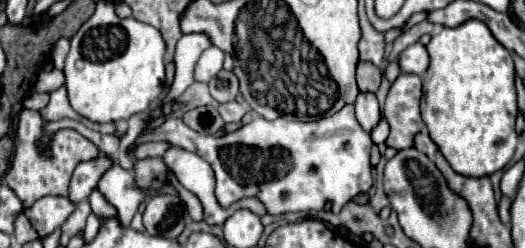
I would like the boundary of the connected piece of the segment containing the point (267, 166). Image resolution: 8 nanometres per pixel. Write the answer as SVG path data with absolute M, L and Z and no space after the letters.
M346 104L340 112L328 116L328 118L320 118L316 122L290 122L286 118L276 118L276 120L266 120L262 116L254 118L252 122L240 126L238 130L230 132L230 134L222 134L222 136L210 136L210 134L200 134L200 132L194 132L192 128L188 128L182 120L176 120L176 118L170 118L166 120L164 124L160 124L158 128L154 130L142 130L140 136L136 138L136 142L132 144L132 148L136 144L144 144L144 142L158 142L158 140L168 140L172 144L176 144L178 148L184 148L184 150L190 150L190 152L196 152L198 156L202 156L214 170L216 174L216 200L222 208L228 208L230 204L238 202L240 198L258 198L264 206L266 206L266 212L268 214L286 214L286 212L302 212L302 210L324 210L324 204L326 202L332 202L332 212L338 214L342 210L344 204L348 204L352 198L356 198L358 194L362 192L368 192L368 188L372 186L372 166L370 166L370 146L372 146L372 140L370 140L370 134L364 132L364 128L360 128L358 120L354 118L354 106L352 104Z

